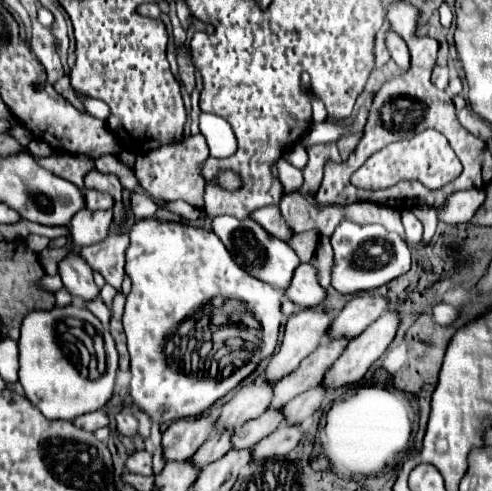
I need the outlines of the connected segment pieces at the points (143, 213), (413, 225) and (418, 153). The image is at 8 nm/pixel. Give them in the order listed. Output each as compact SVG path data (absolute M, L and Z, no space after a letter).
M130 194L130 210L136 214L136 218L150 218L158 210L157 203L150 196L140 196L140 194Z
M402 210L402 224L406 230L408 242L420 242L422 240L422 222L416 218L412 210Z
M426 130L426 132L416 134L410 140L392 142L386 148L374 152L370 156L370 160L366 160L352 174L350 182L356 188L378 190L380 186L382 188L390 188L390 186L398 184L400 180L420 180L424 186L436 190L436 188L442 188L444 184L452 182L454 178L458 178L460 172L462 172L462 164L460 164L458 156L454 154L454 150L450 148L448 140L438 130Z

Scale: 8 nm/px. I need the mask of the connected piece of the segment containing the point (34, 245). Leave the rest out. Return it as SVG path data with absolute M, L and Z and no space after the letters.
M30 235L26 239L27 246L36 253L40 253L44 248L48 247L50 240L46 237L38 236L38 235Z

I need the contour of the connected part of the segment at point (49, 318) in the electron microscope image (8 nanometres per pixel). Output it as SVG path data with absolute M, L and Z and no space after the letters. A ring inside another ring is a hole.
M70 304L64 308L56 306L52 310L30 312L22 322L22 336L18 340L18 346L20 346L20 384L24 388L26 398L34 406L38 406L38 410L46 418L50 418L50 420L54 420L54 418L74 420L86 412L100 410L112 398L114 378L116 378L116 370L118 370L118 352L116 352L116 346L114 346L110 332L102 326L100 320L96 320L96 316L90 310ZM62 318L78 318L84 322L92 322L92 326L96 326L98 334L104 338L106 372L98 380L82 378L79 369L63 350L60 350L60 346L56 342L56 324Z

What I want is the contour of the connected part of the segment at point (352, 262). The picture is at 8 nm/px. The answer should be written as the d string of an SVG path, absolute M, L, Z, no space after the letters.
M342 220L336 232L332 234L332 248L334 248L332 286L342 294L354 294L354 292L358 294L374 290L410 270L408 244L396 232L394 234L388 232L382 224L360 226L350 220Z

